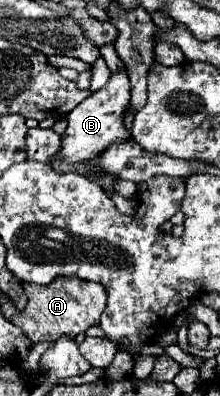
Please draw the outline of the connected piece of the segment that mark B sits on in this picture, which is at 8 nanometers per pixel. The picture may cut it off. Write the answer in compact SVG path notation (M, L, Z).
M125 71L113 73L109 83L95 91L93 95L89 95L85 101L81 101L73 111L67 113L67 131L61 135L61 149L59 153L49 161L51 167L57 173L77 173L83 175L87 179L97 181L97 185L101 185L101 189L111 197L115 193L115 175L107 173L105 169L97 167L93 161L113 143L125 143L129 141L129 131L123 125L123 113L129 105L131 99L131 85L129 85L129 77Z

